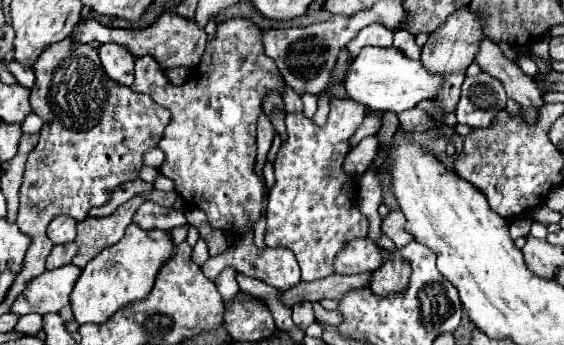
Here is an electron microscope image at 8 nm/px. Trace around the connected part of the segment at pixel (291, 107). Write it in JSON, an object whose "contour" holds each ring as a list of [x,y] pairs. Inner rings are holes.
{"contour":[[[286,87],[286,91],[284,91],[282,97],[284,97],[284,103],[286,103],[286,111],[288,113],[302,113],[304,105],[302,105],[302,99],[300,99],[298,93],[294,93],[290,87]]]}

